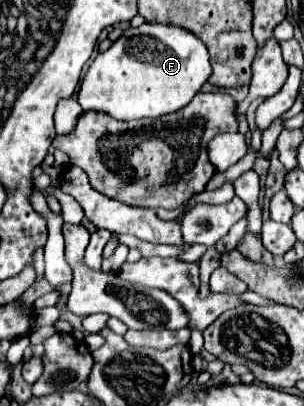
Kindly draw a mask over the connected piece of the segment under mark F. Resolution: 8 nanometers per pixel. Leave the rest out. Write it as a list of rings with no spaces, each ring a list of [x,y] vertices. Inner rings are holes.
[[[144,23],[138,29],[126,29],[108,51],[98,53],[98,57],[92,61],[90,69],[86,71],[80,83],[78,103],[84,111],[100,111],[118,121],[162,117],[186,107],[192,101],[192,97],[200,91],[200,87],[208,81],[208,77],[210,57],[206,45],[196,35],[190,35],[190,31],[182,31],[182,27],[162,27]]]

